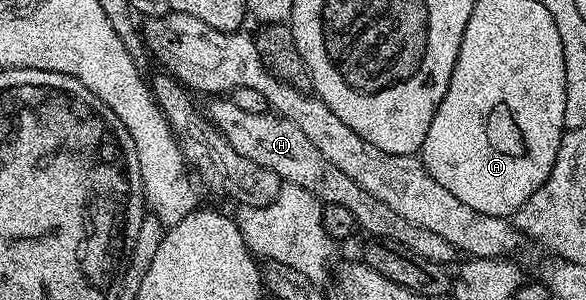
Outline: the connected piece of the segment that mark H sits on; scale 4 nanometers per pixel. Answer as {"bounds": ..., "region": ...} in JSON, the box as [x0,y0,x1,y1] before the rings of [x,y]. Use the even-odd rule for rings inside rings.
{"bounds":[205,95,457,267],"region":[[[219,95],[205,105],[205,116],[215,128],[229,139],[229,147],[237,151],[237,155],[245,155],[253,163],[273,171],[282,181],[288,185],[305,187],[319,201],[328,205],[338,203],[345,207],[355,216],[355,224],[360,230],[363,229],[372,238],[381,241],[390,241],[393,245],[400,245],[402,249],[408,249],[416,253],[421,259],[432,261],[444,267],[450,266],[450,261],[457,257],[457,250],[441,239],[441,235],[433,231],[425,231],[425,227],[417,227],[417,223],[409,223],[402,215],[397,215],[381,199],[373,199],[365,187],[357,187],[341,167],[333,167],[317,147],[313,147],[313,142],[309,140],[309,135],[297,127],[297,123],[289,123],[289,119],[280,117],[274,112],[254,113],[245,111],[237,107],[226,96]]]}

